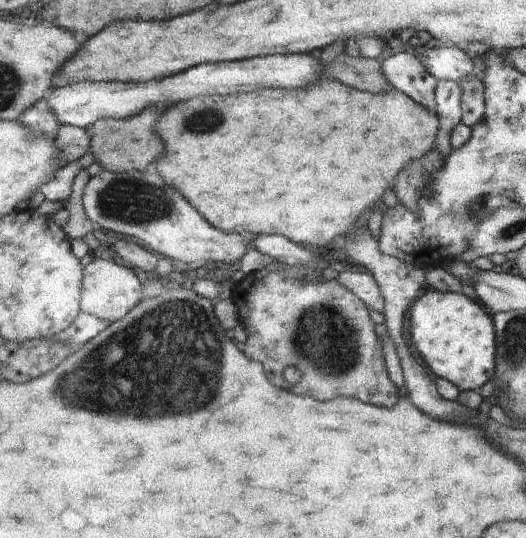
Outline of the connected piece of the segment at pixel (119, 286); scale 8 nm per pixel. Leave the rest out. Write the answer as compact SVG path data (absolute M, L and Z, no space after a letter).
M98 253L94 254L94 261L85 267L83 311L114 323L124 319L137 307L140 299L144 297L146 283L140 281L140 277L134 273L132 268L116 263L114 260L102 259Z

